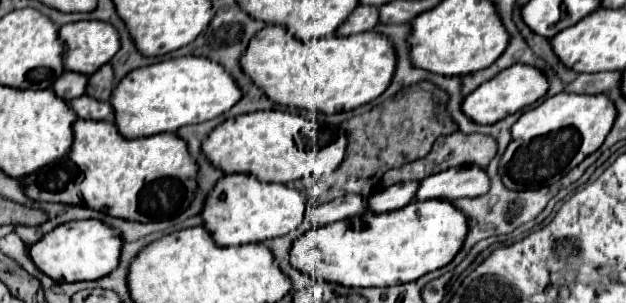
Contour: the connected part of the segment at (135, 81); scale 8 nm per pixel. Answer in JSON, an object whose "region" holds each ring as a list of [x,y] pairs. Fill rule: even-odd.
{"region":[[[184,56],[128,72],[116,84],[110,106],[120,136],[140,138],[160,132],[176,132],[182,126],[212,120],[230,110],[240,98],[242,90],[218,62]]]}

